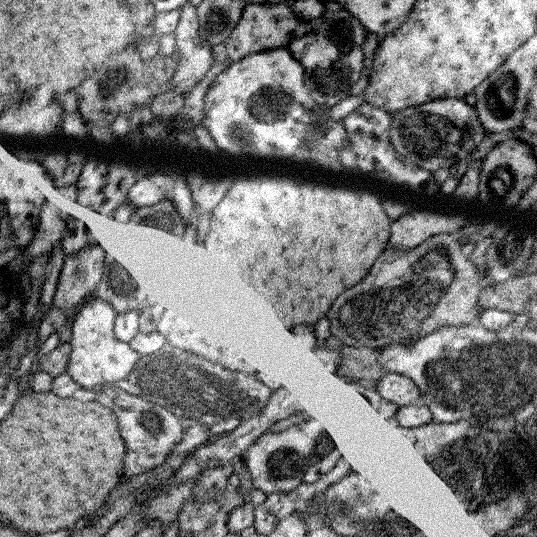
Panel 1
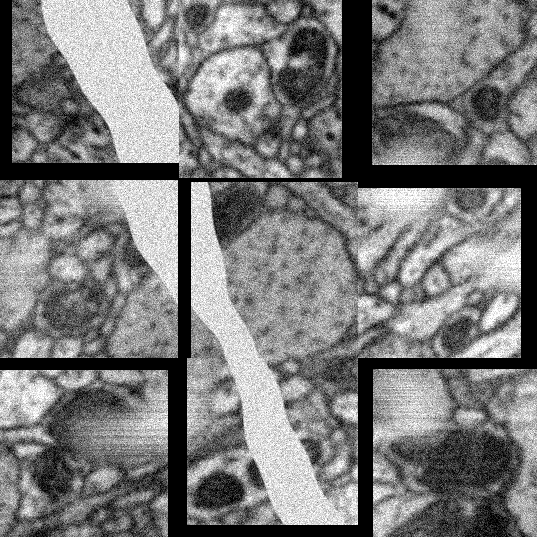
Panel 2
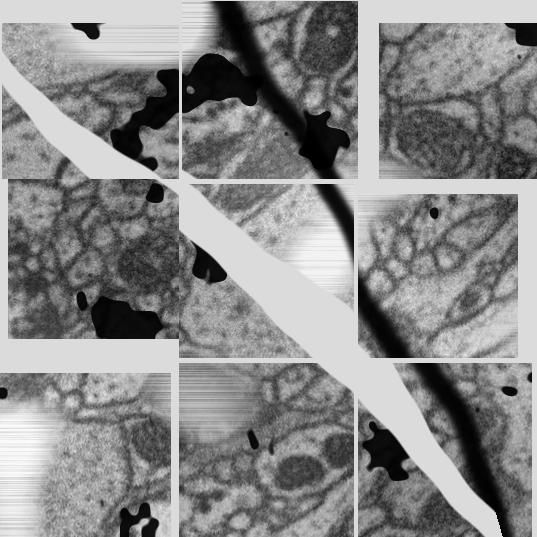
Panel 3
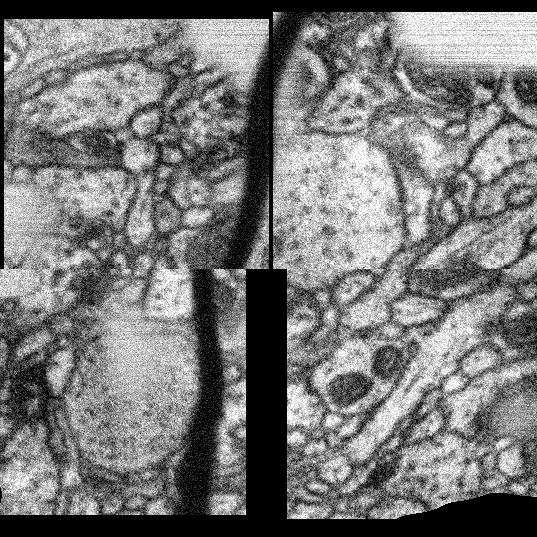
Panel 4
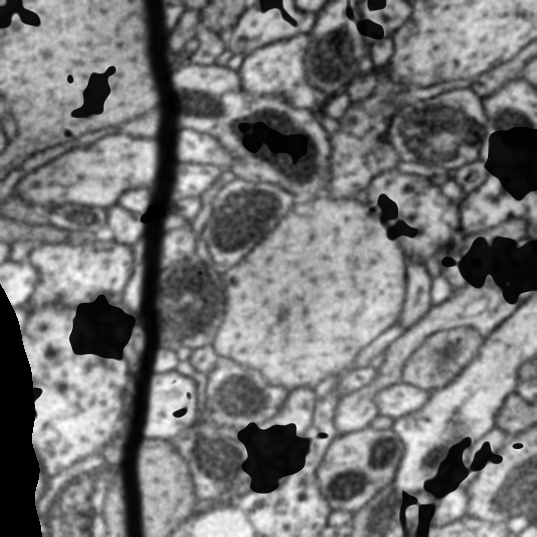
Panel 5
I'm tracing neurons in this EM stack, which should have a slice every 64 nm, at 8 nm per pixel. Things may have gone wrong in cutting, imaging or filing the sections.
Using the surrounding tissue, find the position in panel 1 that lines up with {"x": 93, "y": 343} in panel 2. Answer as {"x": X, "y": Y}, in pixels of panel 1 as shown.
{"x": 149, "y": 317}

